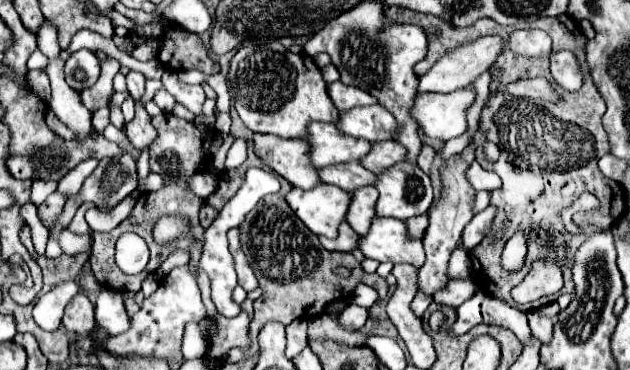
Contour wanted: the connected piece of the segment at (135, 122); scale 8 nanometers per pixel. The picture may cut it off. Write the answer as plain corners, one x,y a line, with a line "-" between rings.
139,102
135,106
135,118
125,126
125,134
137,150
143,150
143,148
151,146
151,142
155,138
151,116
145,112
145,108

